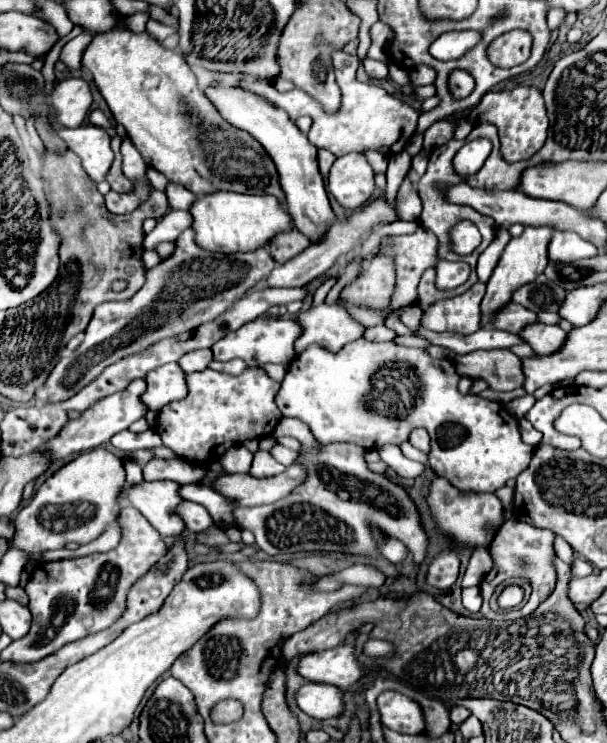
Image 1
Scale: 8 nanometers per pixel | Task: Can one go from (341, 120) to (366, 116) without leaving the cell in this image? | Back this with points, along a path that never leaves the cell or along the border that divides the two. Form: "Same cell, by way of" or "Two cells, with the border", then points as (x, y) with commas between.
Same cell, by way of (354, 121)

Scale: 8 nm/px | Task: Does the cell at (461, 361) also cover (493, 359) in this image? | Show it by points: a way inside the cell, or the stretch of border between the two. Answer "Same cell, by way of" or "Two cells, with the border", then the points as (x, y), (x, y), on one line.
Same cell, by way of (477, 360)

